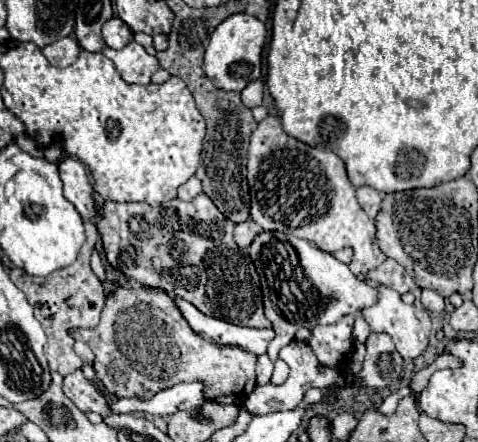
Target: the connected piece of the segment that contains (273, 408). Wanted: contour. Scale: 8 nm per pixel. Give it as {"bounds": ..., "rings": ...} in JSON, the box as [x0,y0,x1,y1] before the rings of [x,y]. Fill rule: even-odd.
{"bounds":[237,340,349,416],"rings":[[[293,340],[291,344],[287,344],[285,348],[281,348],[279,352],[279,358],[283,362],[287,362],[287,366],[291,368],[289,372],[289,378],[275,386],[275,384],[265,384],[265,386],[255,386],[255,390],[245,398],[245,402],[241,402],[237,408],[239,410],[247,410],[249,414],[253,416],[259,416],[259,414],[269,414],[269,412],[281,412],[281,410],[293,410],[301,404],[305,392],[309,388],[343,388],[349,384],[347,380],[347,370],[341,366],[341,368],[325,368],[315,352],[309,348],[307,342],[299,342],[299,340]]]}

